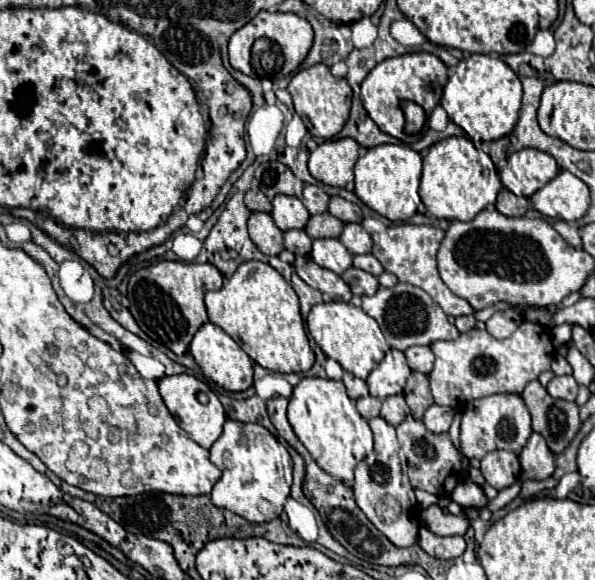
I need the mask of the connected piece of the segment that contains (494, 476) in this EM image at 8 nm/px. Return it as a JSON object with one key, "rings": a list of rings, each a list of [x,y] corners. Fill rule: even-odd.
{"rings":[[[492,451],[482,459],[480,467],[482,475],[486,477],[488,485],[496,487],[498,491],[512,485],[520,477],[520,461],[516,453],[508,451]]]}

